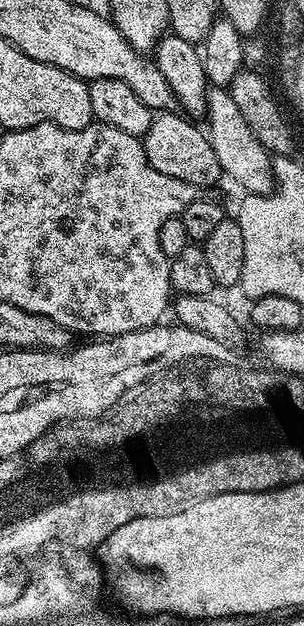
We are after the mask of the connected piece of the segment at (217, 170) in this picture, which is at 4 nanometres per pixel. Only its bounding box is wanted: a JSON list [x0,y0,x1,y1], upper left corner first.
[144,112,223,188]

